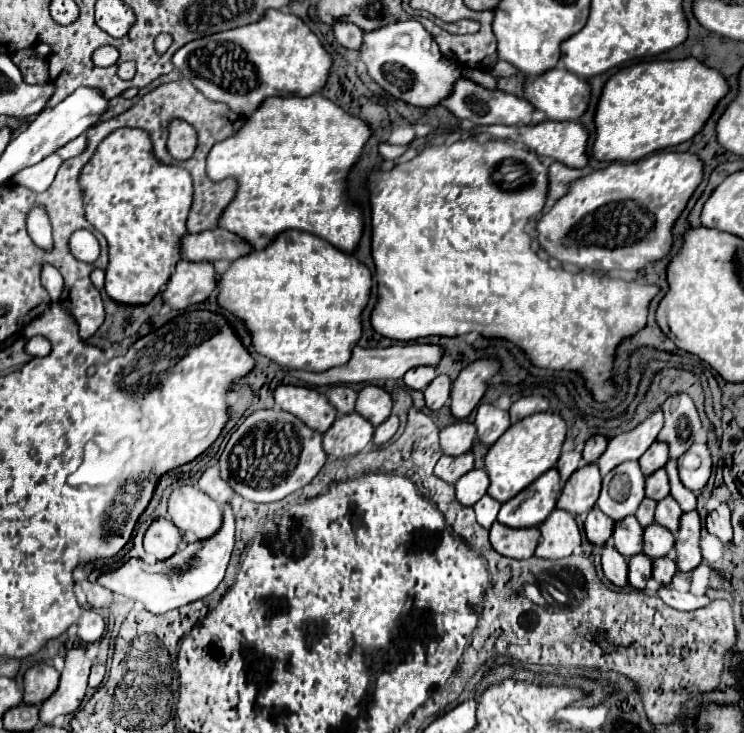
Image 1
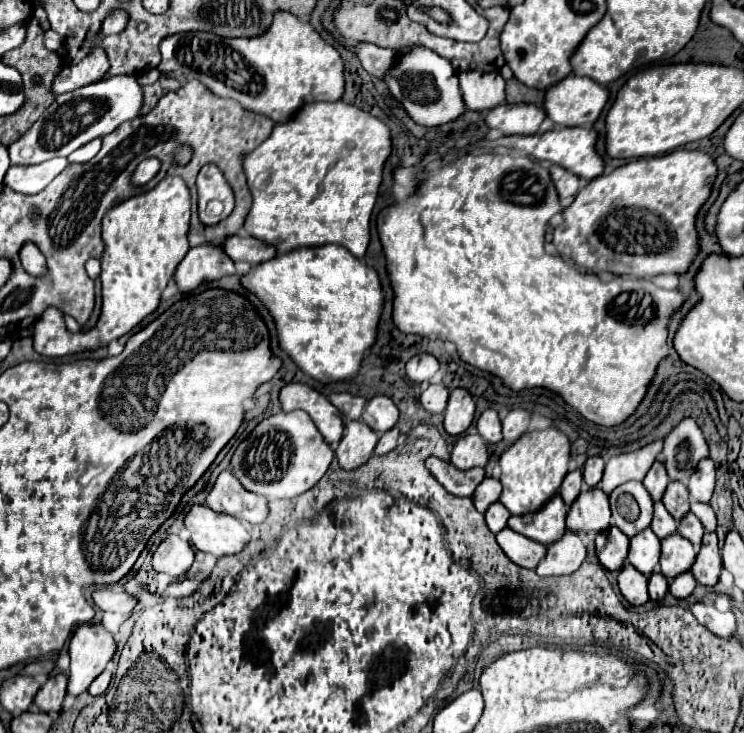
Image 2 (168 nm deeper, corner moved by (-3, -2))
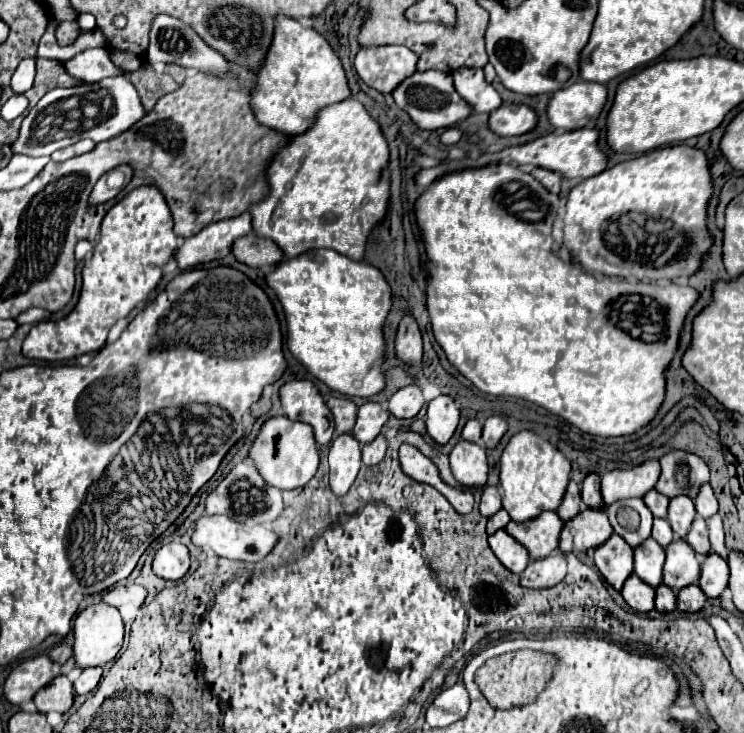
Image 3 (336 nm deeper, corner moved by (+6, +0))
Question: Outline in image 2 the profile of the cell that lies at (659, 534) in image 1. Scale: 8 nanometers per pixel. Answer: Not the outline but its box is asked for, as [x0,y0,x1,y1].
[659,534,695,580]

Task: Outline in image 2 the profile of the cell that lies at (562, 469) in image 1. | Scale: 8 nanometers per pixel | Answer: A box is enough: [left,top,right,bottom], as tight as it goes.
[559,470,583,506]

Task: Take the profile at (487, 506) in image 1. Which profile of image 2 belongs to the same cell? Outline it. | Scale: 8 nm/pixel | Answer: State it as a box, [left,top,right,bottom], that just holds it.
[485,502,511,534]

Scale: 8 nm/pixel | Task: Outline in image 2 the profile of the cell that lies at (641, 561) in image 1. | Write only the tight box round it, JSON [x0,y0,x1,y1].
[647,572,669,600]

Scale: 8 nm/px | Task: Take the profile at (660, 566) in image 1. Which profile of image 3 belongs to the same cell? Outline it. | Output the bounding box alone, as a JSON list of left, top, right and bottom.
[678,586,706,612]

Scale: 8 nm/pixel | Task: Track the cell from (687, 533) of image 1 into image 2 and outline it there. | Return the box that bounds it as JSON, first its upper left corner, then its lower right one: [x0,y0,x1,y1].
[691,532,721,586]

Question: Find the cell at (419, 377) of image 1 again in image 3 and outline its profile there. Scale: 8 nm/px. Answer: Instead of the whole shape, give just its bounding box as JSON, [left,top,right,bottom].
[396,314,422,364]

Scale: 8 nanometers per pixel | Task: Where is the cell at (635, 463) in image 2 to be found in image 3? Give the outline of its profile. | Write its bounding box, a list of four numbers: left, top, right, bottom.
[602,460,660,504]

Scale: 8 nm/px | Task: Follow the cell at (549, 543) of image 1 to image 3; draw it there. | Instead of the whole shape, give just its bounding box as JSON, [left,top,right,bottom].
[520,550,566,590]

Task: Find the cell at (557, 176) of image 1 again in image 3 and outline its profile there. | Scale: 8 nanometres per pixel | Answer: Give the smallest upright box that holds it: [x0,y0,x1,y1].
[530,168,560,194]

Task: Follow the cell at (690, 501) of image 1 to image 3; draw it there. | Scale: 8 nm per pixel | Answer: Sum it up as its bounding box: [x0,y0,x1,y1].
[708,518,728,560]

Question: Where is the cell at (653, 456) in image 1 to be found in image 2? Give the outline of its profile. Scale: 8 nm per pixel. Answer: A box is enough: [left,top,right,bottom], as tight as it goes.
[643,462,669,500]

